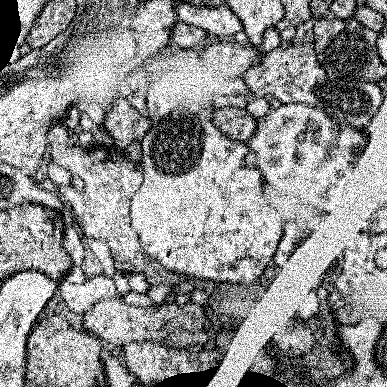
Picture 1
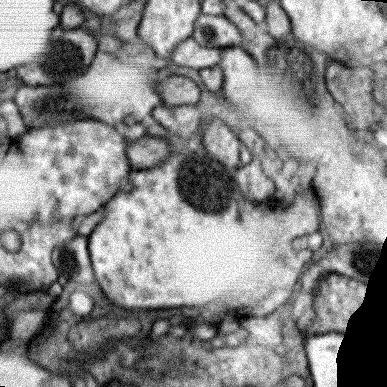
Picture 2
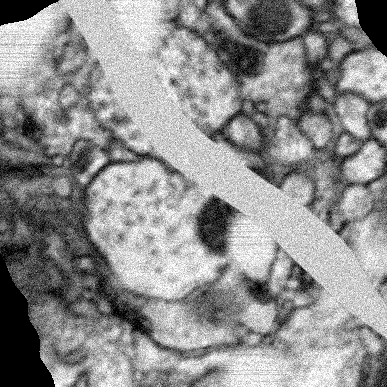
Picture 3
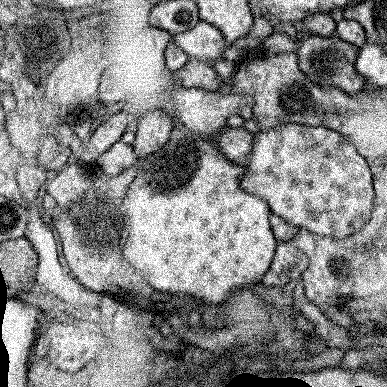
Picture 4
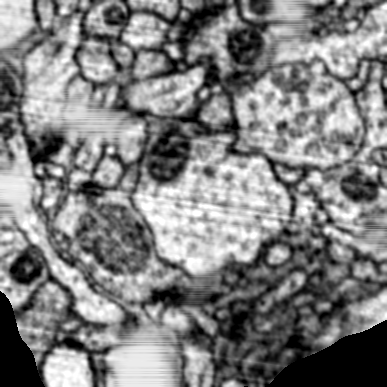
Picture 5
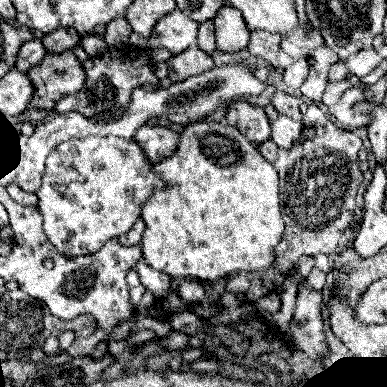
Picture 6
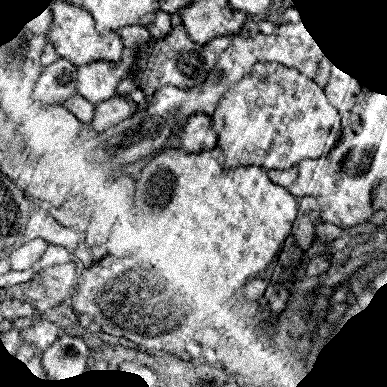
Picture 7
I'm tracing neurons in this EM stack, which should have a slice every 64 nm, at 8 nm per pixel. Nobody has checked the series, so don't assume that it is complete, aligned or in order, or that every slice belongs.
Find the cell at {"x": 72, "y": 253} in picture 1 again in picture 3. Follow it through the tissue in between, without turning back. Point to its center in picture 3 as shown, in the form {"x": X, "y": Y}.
{"x": 178, "y": 382}

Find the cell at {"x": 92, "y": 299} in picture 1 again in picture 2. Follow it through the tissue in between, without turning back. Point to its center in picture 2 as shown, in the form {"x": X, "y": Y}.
{"x": 267, "y": 332}

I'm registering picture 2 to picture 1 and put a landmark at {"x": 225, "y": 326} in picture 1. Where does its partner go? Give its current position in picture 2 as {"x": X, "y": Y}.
{"x": 130, "y": 348}

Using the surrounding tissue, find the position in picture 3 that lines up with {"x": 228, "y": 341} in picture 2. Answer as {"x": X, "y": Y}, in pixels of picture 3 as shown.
{"x": 112, "y": 331}

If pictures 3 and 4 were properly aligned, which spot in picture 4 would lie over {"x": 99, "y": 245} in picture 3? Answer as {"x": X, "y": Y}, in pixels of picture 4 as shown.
{"x": 204, "y": 295}

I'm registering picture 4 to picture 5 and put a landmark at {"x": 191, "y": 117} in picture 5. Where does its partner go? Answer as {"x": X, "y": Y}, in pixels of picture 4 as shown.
{"x": 215, "y": 140}

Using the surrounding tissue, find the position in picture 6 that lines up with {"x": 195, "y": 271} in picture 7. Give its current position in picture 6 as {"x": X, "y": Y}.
{"x": 257, "y": 227}

